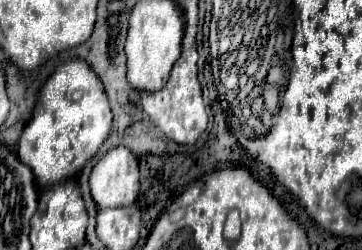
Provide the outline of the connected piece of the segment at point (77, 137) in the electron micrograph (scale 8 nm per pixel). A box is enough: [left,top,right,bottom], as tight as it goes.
[18,60,112,188]

